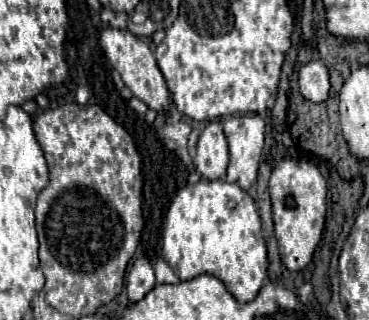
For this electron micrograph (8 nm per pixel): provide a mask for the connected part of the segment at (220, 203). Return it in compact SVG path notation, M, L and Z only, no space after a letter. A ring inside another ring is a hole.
M200 179L196 185L180 189L163 219L161 238L164 261L182 281L210 273L224 283L236 301L246 303L258 295L266 279L266 241L254 199L224 179Z

